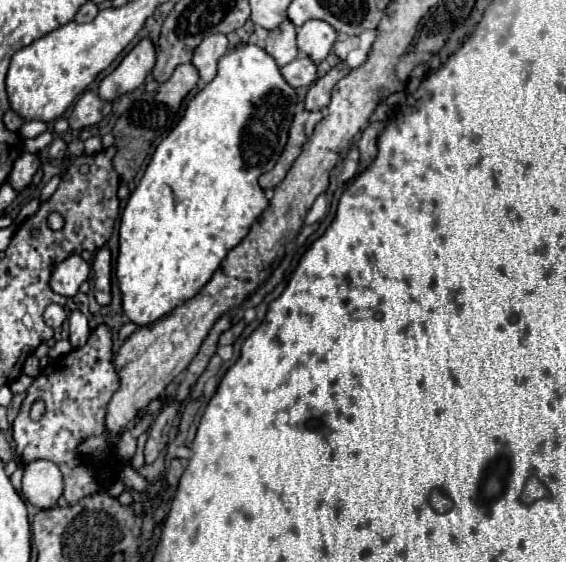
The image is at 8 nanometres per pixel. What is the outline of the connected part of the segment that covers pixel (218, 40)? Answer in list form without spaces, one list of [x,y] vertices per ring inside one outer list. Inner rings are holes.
[[[211,34],[195,48],[191,64],[199,70],[199,76],[205,84],[215,78],[217,62],[227,52],[227,48],[229,48],[229,42],[225,34]]]

